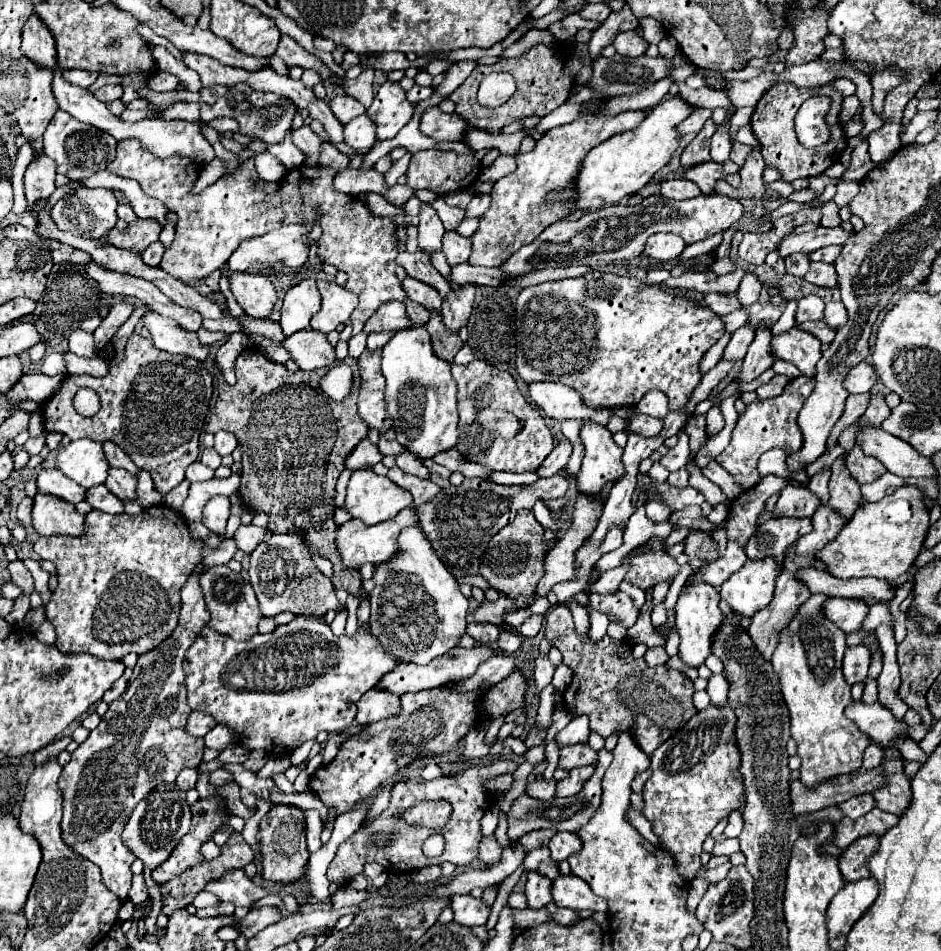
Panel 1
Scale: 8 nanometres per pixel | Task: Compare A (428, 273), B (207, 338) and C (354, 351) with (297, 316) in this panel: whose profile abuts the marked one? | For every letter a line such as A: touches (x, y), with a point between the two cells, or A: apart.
A: apart
B: apart
C: apart

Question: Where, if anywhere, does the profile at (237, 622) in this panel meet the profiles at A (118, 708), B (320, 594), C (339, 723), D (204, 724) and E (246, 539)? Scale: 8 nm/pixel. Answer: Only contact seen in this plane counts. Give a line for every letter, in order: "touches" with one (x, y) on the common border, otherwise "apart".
A: touches (204, 599)
B: touches (256, 598)
C: touches (228, 634)
D: apart
E: apart

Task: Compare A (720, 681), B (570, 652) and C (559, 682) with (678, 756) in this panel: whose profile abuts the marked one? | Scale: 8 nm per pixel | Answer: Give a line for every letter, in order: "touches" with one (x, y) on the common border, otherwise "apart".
A: touches (719, 706)
B: touches (673, 734)
C: apart

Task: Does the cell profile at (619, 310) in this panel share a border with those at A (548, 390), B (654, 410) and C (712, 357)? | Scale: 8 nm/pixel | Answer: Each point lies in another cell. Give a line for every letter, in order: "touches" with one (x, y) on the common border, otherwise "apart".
A: touches (575, 390)
B: touches (657, 390)
C: touches (705, 352)

